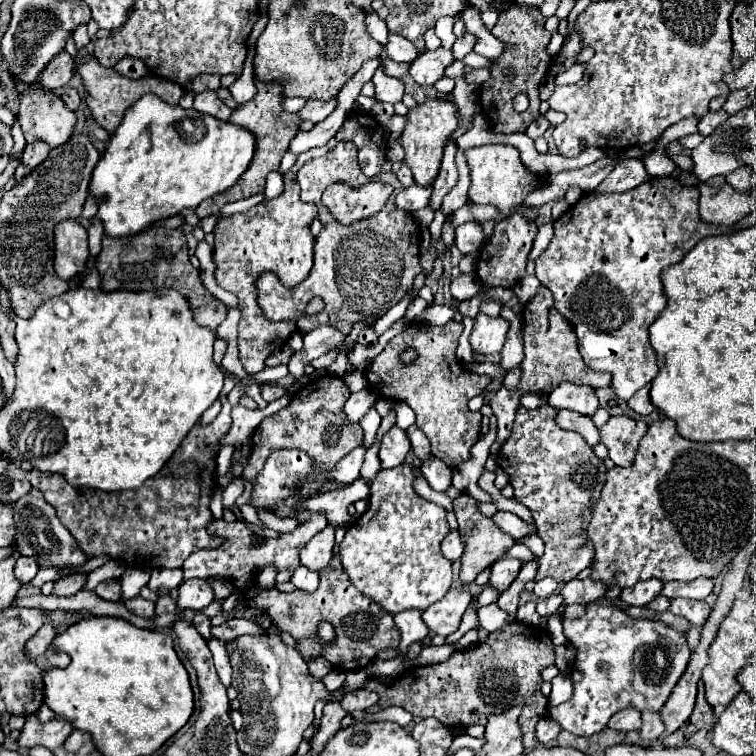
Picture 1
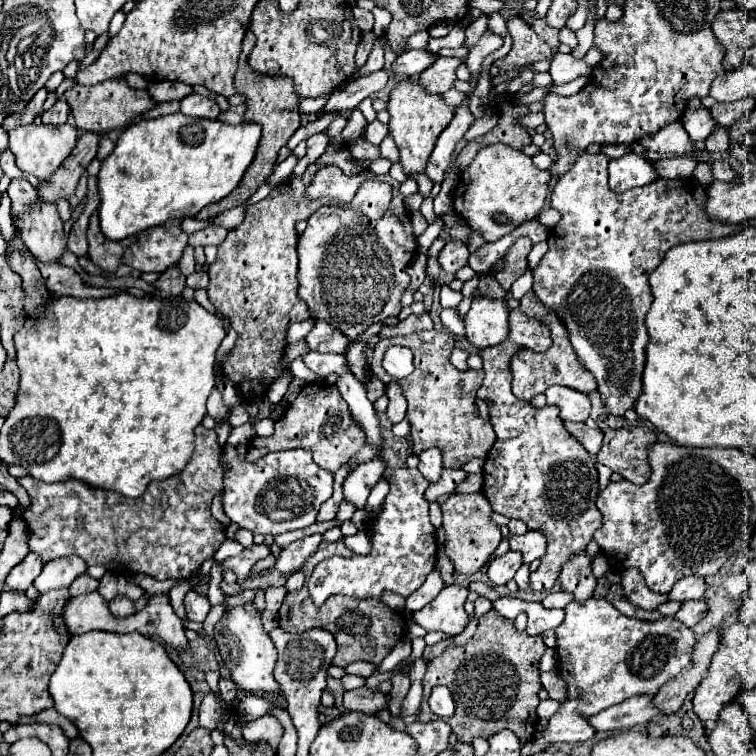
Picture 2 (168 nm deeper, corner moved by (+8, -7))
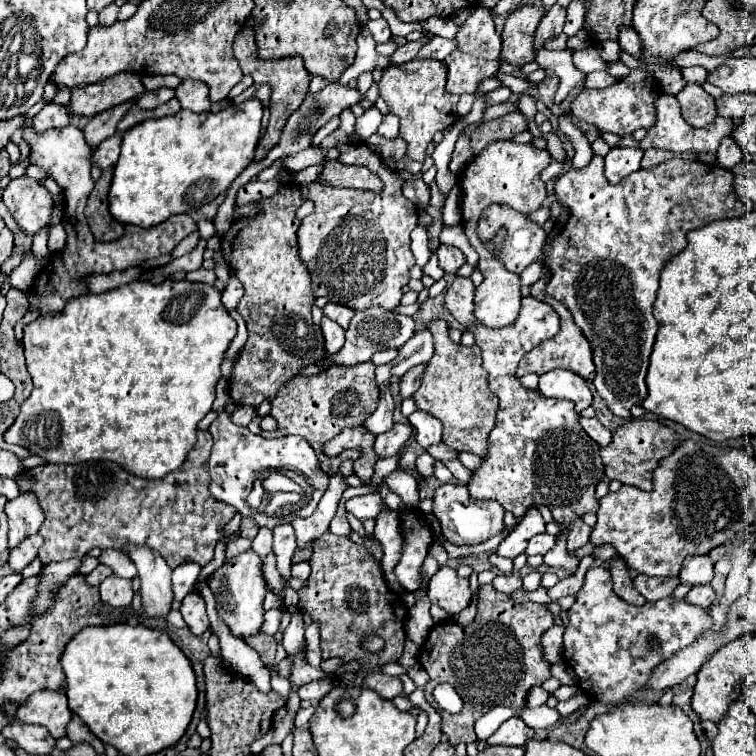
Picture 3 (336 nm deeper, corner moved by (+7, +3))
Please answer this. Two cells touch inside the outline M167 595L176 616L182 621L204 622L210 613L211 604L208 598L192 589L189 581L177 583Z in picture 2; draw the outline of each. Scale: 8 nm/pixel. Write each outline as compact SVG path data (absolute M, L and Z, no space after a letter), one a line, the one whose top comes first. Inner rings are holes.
M183 581L182 583L177 583L173 586L169 591L170 593L167 595L174 613L176 613L176 616L178 616L182 621L187 620L183 601L186 597L186 593L189 593L191 589L191 583L189 581Z
M191 589L189 593L186 593L183 604L189 621L204 622L206 616L210 613L211 604L209 604L208 598L198 594L196 590Z

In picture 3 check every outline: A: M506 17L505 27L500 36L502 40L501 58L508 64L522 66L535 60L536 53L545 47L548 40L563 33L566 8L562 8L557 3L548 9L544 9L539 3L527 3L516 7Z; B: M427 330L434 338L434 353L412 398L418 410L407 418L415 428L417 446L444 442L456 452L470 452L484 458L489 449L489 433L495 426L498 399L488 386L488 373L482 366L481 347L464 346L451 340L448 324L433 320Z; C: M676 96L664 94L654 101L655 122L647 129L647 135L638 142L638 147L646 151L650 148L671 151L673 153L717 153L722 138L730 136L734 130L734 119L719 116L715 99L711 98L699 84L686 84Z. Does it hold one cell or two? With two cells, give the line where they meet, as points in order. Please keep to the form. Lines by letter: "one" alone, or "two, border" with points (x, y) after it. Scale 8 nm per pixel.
A: two, border (546, 9), (534, 31), (532, 46), (535, 53)
B: two, border (418, 409), (431, 413), (442, 424), (442, 440)
C: two, border (676, 96), (680, 105), (681, 115), (690, 125), (700, 127), (709, 123), (718, 115)

